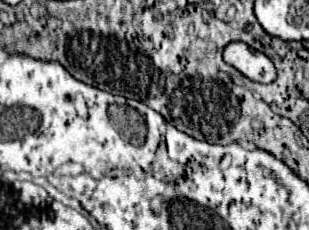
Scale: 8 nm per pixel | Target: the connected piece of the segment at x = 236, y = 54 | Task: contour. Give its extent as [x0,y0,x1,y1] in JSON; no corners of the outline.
[223,41,275,83]

